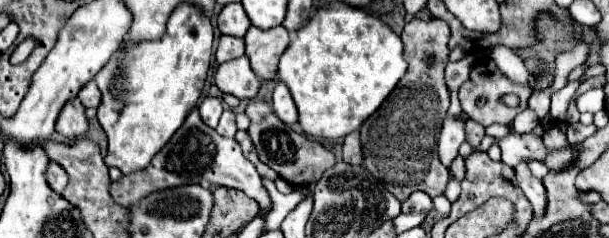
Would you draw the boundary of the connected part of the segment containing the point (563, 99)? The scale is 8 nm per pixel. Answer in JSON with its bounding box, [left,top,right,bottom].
[551,79,579,125]

